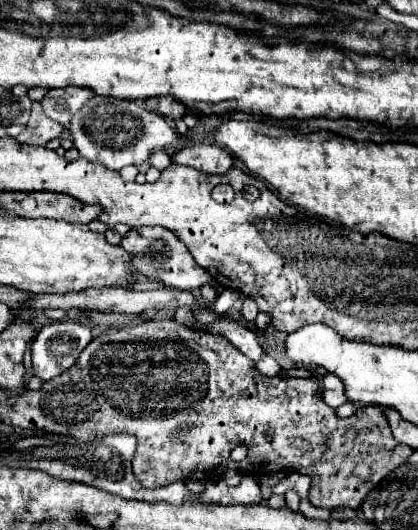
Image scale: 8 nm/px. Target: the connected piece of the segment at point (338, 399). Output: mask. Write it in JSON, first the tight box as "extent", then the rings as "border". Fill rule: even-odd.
{"extent":[322,375,344,407],"border":[[[324,375],[324,391],[322,391],[322,397],[324,397],[324,401],[330,407],[344,405],[344,385],[340,383],[338,377]]]}

